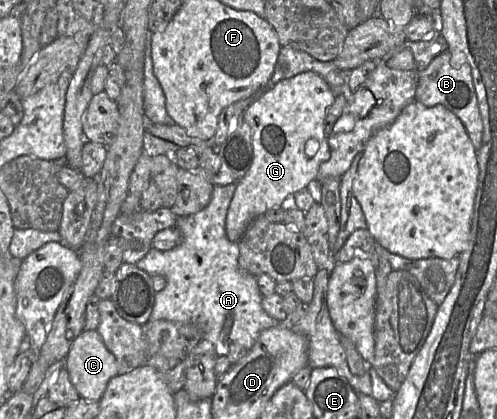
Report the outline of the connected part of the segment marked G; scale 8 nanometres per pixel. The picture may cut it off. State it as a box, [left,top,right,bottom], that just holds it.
[226,71,334,242]

